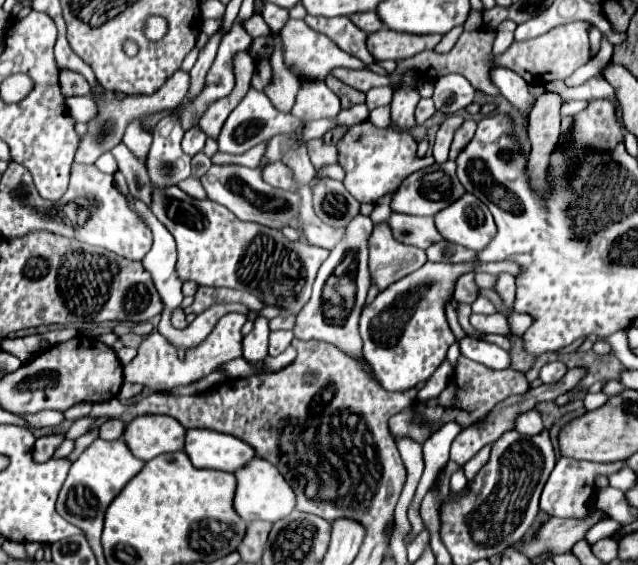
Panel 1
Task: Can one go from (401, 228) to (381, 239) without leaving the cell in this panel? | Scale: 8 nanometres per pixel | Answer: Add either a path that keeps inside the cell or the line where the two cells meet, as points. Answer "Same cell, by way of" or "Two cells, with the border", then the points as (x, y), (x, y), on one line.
Two cells, with the border (388, 222), (391, 233), (399, 243), (426, 250)

